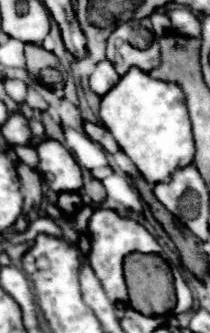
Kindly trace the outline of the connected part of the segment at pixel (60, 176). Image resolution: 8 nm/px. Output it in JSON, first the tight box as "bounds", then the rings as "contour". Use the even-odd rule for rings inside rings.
{"bounds":[38,139,82,193],"contour":[[[54,139],[42,141],[38,147],[38,171],[44,175],[50,189],[56,193],[78,191],[82,187],[82,171],[72,153]]]}

